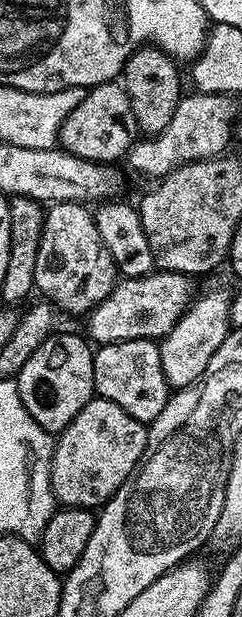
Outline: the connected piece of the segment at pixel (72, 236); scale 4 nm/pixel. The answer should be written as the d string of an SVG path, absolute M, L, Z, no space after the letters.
M59 202L52 210L48 209L45 214L45 230L49 235L49 242L51 238L51 254L55 257L55 263L51 266L52 272L55 273L51 278L51 286L59 293L59 304L71 314L86 315L115 289L116 260L98 232L92 211L87 211L79 202Z

